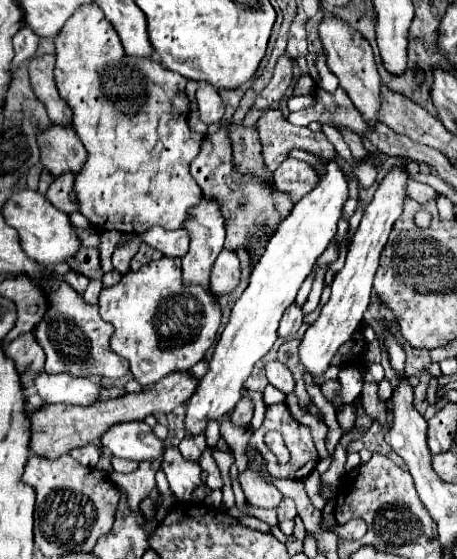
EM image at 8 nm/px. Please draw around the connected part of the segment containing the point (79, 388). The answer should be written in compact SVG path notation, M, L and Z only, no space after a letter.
M41 373L35 379L37 393L47 403L71 403L93 405L101 401L101 385L91 379L79 379L71 375L47 375Z

